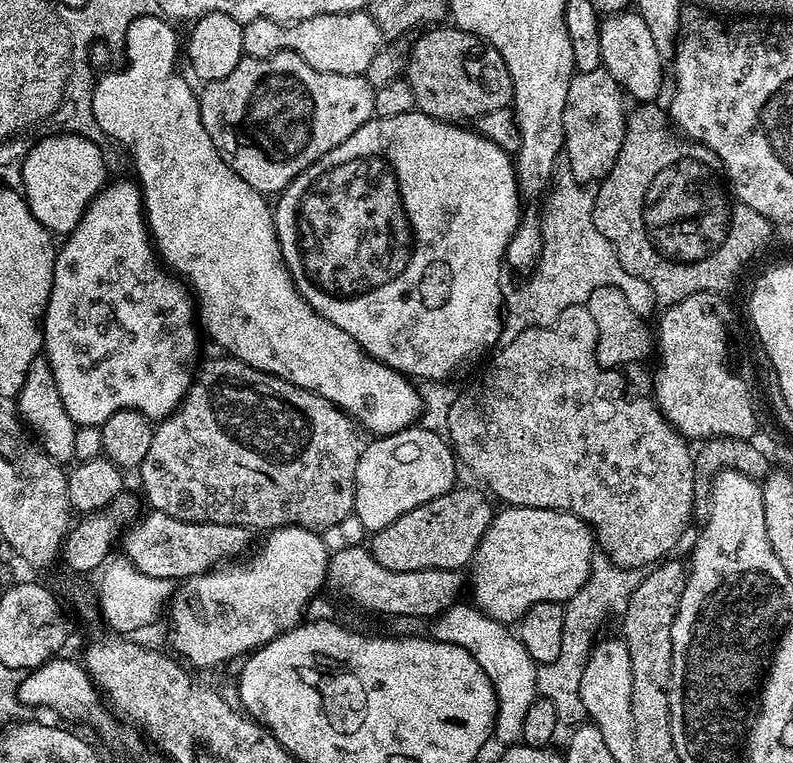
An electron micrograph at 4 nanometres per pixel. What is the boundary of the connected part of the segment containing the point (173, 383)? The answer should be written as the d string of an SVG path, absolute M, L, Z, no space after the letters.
M132 178L106 183L89 202L78 226L56 249L52 289L44 311L42 356L53 372L66 414L76 426L99 426L110 414L131 408L153 422L166 419L194 379L194 368L188 364L195 362L200 348L196 322L198 312L187 283L162 267L152 243L139 183Z

